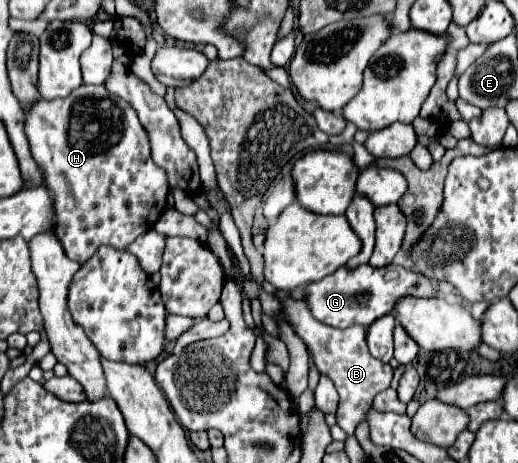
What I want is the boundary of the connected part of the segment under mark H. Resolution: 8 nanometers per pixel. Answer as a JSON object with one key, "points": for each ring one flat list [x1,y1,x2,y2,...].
{"points":[[80,85,64,99,40,99,26,111,26,135,54,199,58,219,56,235,72,261,82,265,100,245,126,249,140,233,152,229,166,209,168,179,164,169,156,167,150,157,146,131,142,129,136,111,120,97,108,93,104,85]]}

